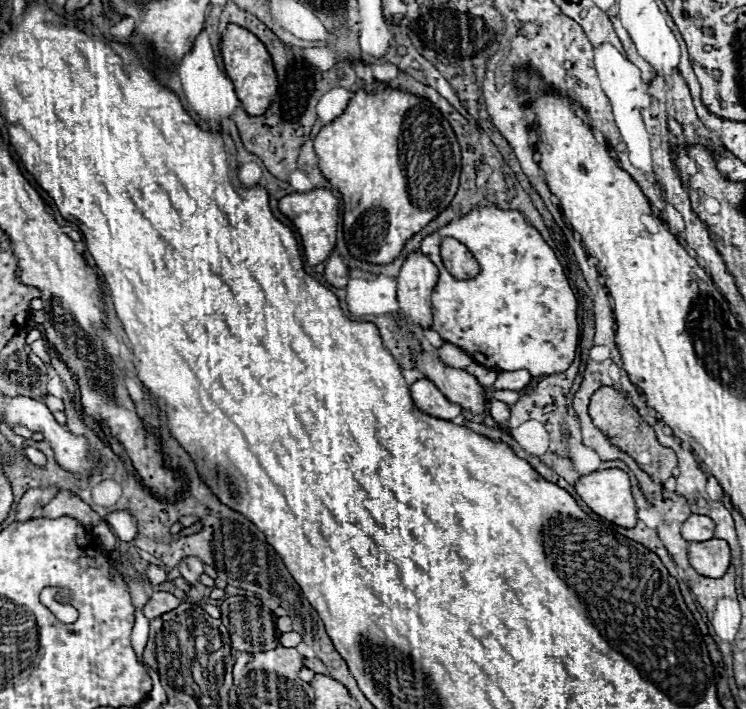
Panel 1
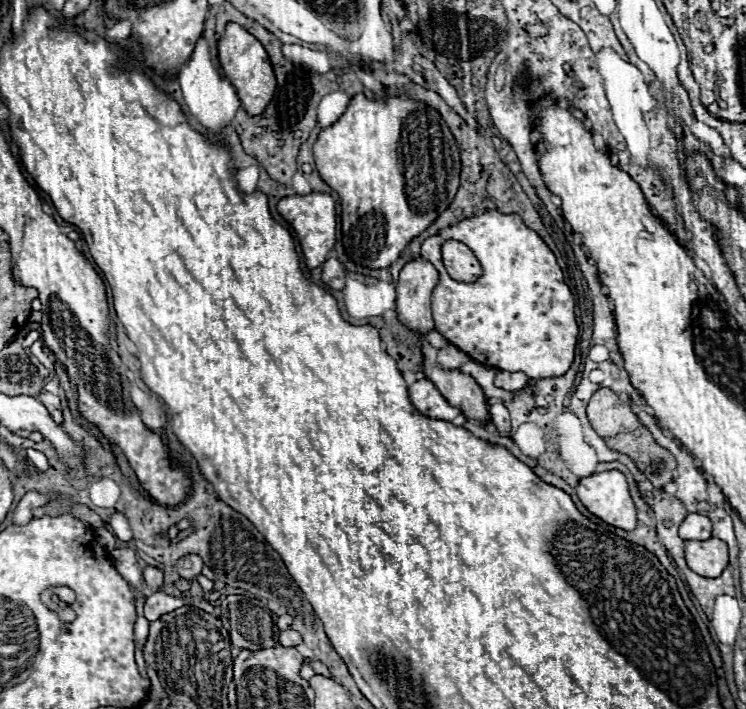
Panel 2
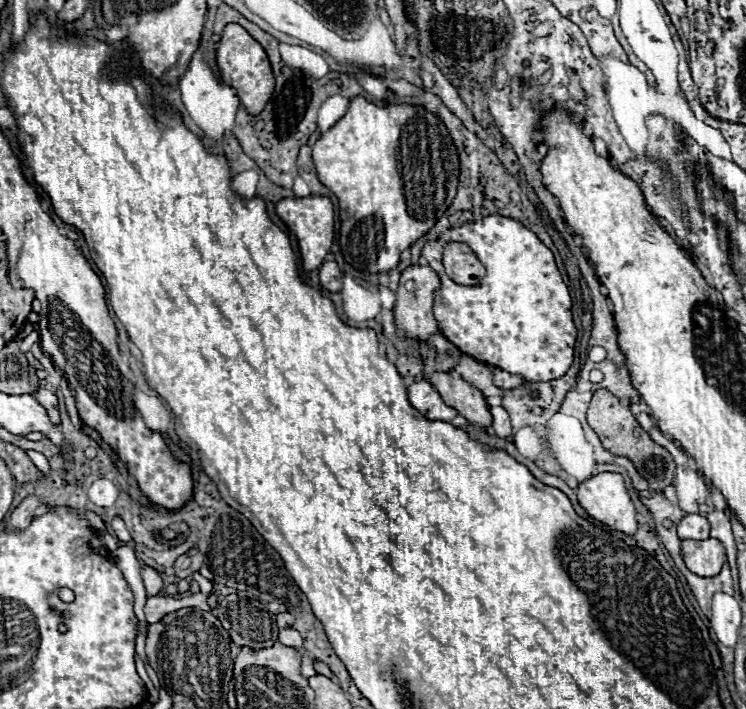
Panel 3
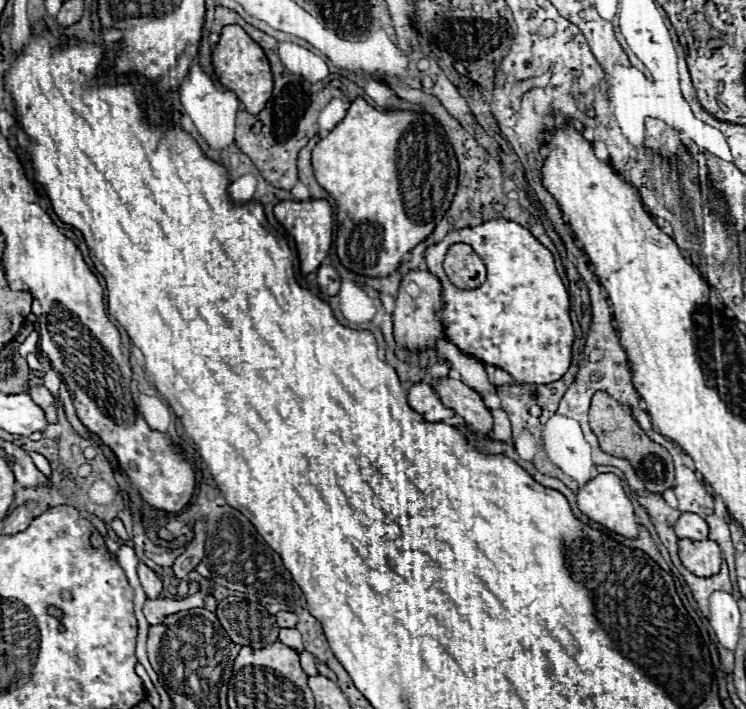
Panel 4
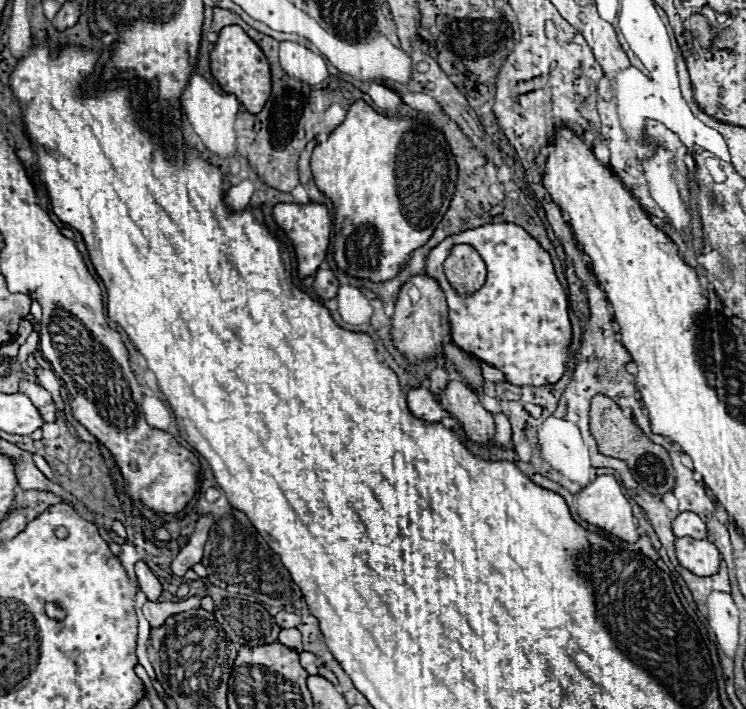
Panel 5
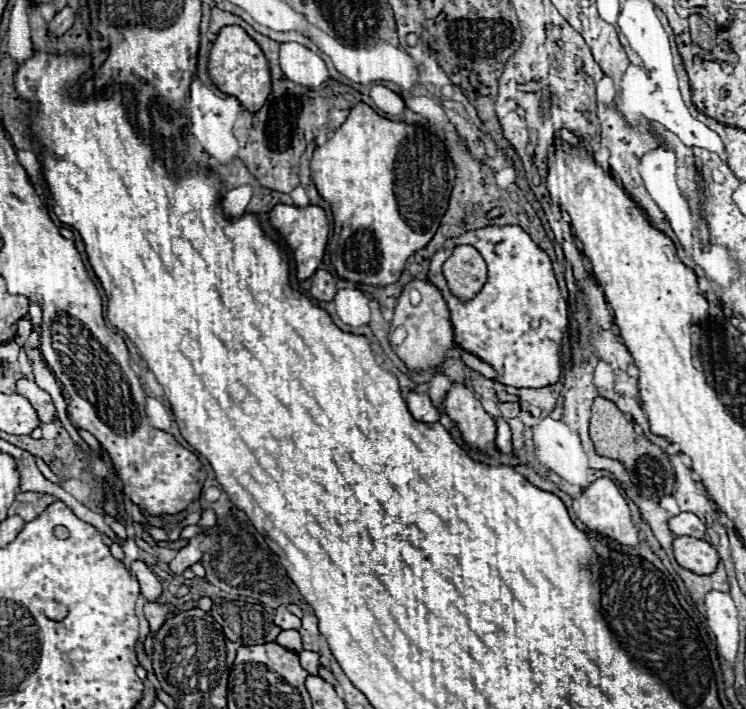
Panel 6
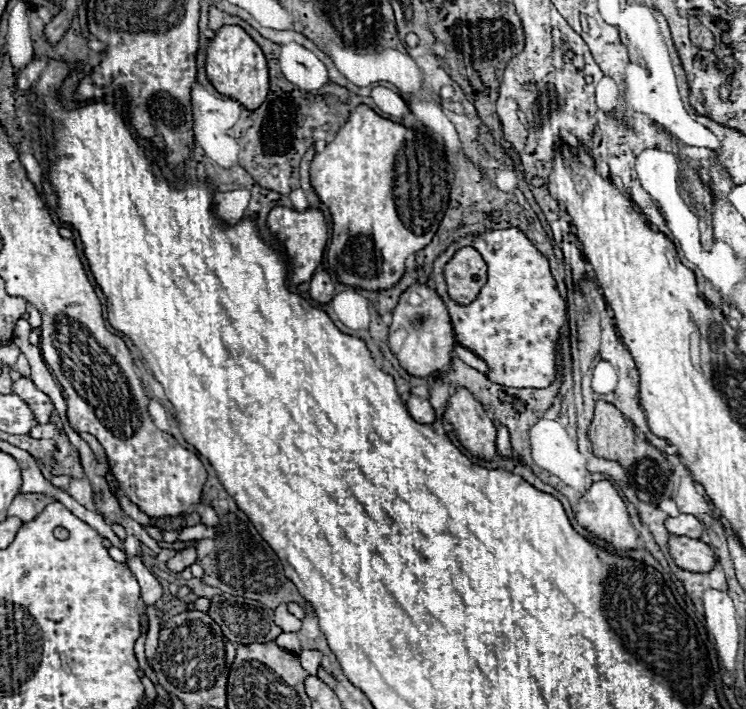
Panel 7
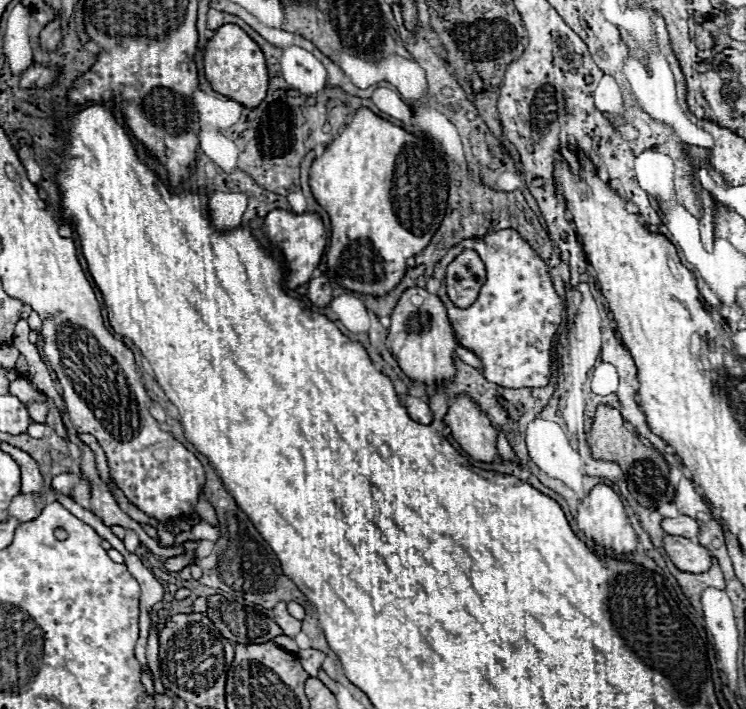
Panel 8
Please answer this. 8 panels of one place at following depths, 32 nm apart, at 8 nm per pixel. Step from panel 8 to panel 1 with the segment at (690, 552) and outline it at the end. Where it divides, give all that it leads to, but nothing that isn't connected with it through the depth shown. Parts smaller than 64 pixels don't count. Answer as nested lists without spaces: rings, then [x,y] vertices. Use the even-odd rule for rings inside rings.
[[[712,538],[690,544],[690,564],[698,574],[708,578],[722,578],[730,566],[730,546],[724,540]]]

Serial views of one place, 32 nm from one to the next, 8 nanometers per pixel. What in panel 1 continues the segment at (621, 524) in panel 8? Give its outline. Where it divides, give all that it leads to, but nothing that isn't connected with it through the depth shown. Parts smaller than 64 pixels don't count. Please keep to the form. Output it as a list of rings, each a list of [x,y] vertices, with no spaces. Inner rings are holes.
[[[608,468],[590,472],[580,476],[574,488],[580,498],[602,518],[624,528],[634,528],[636,502],[632,496],[630,478],[624,470]]]

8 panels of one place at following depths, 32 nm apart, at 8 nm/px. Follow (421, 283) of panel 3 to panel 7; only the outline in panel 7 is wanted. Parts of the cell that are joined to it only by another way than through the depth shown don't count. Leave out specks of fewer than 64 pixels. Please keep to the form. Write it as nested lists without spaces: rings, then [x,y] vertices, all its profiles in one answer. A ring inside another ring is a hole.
[[[414,282],[402,292],[398,306],[394,308],[394,318],[392,318],[390,334],[388,334],[388,346],[396,354],[400,364],[406,368],[406,372],[412,376],[436,378],[450,368],[450,352],[456,346],[450,316],[448,316],[444,300],[426,284]],[[414,294],[420,298],[418,304],[412,302]]]

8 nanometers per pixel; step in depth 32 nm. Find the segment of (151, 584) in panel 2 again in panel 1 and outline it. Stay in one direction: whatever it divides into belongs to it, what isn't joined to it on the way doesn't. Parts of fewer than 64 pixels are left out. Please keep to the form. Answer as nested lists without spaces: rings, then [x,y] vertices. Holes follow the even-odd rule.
[[[152,564],[152,566],[146,570],[146,576],[148,576],[148,580],[150,580],[152,586],[158,586],[158,584],[162,584],[162,582],[166,580],[168,568],[166,568],[166,566],[154,566],[154,564]]]

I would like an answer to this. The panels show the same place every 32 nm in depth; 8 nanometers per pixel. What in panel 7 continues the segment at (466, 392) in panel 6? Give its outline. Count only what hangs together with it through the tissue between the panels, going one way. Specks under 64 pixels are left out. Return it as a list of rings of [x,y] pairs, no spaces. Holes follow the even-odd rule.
[[[458,388],[450,394],[444,418],[454,426],[462,446],[474,456],[490,460],[496,454],[496,426],[472,392]]]

